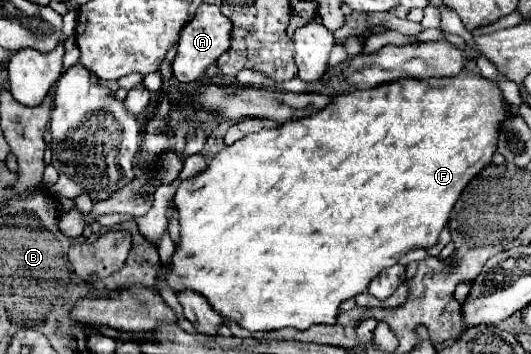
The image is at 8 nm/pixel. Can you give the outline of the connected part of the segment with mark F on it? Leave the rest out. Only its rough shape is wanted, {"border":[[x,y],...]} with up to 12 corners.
{"border":[[396,79],[184,179],[168,285],[332,325],[438,243],[512,119]]}

